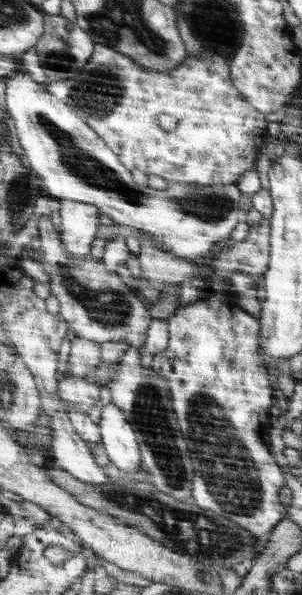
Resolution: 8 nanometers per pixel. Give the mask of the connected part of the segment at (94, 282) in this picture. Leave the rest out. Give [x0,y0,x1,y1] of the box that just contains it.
[38,218,153,350]

